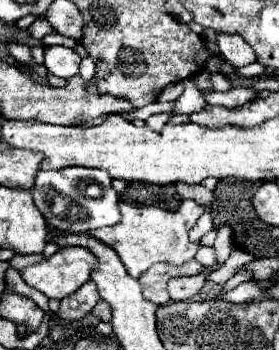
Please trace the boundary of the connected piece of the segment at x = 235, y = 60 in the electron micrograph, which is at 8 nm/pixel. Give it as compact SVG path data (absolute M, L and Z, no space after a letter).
M217 34L217 44L219 44L221 54L227 60L227 64L231 64L235 68L243 68L243 66L255 62L255 52L237 34Z

